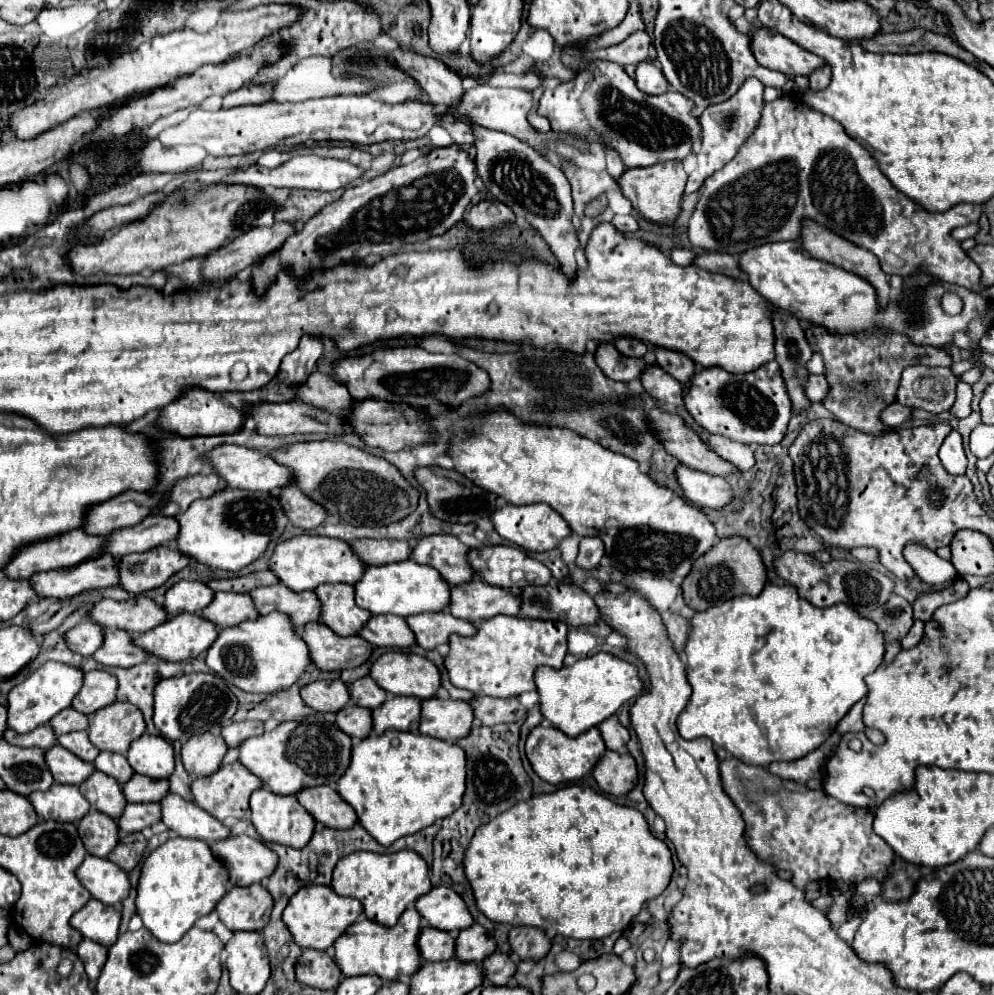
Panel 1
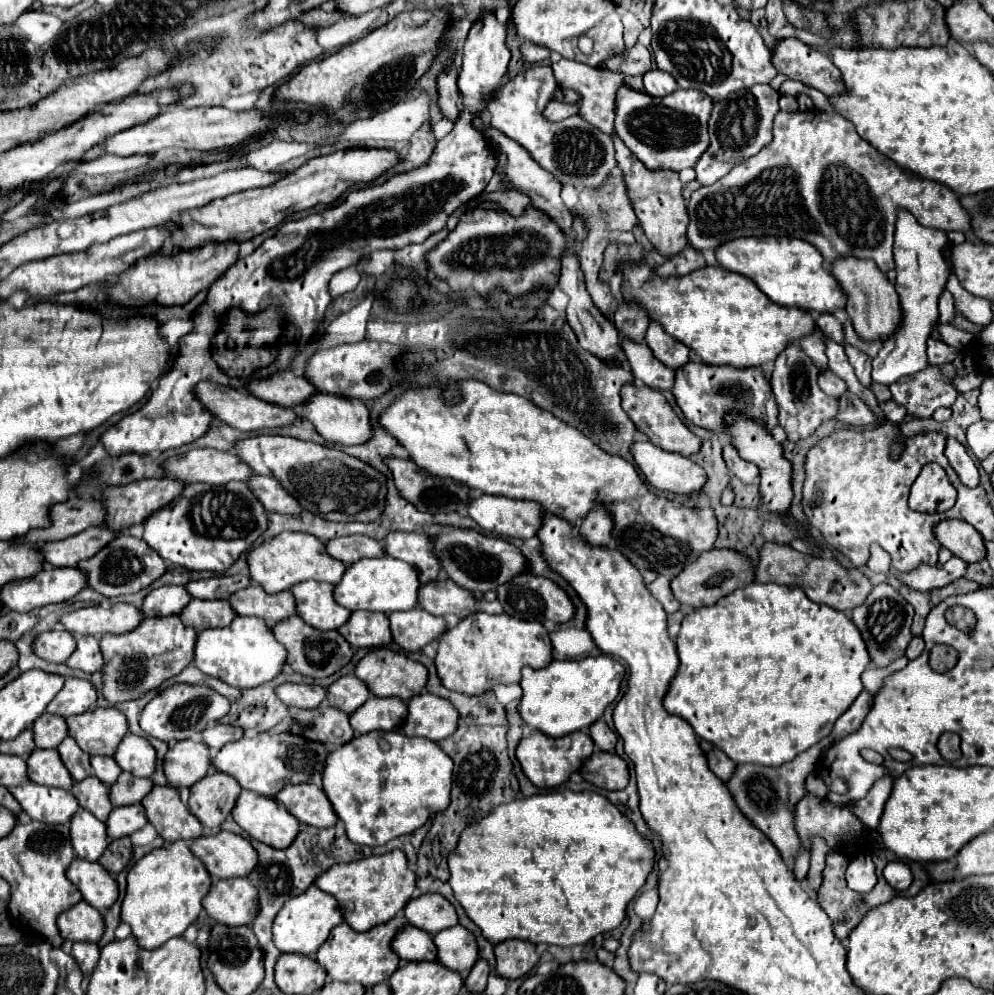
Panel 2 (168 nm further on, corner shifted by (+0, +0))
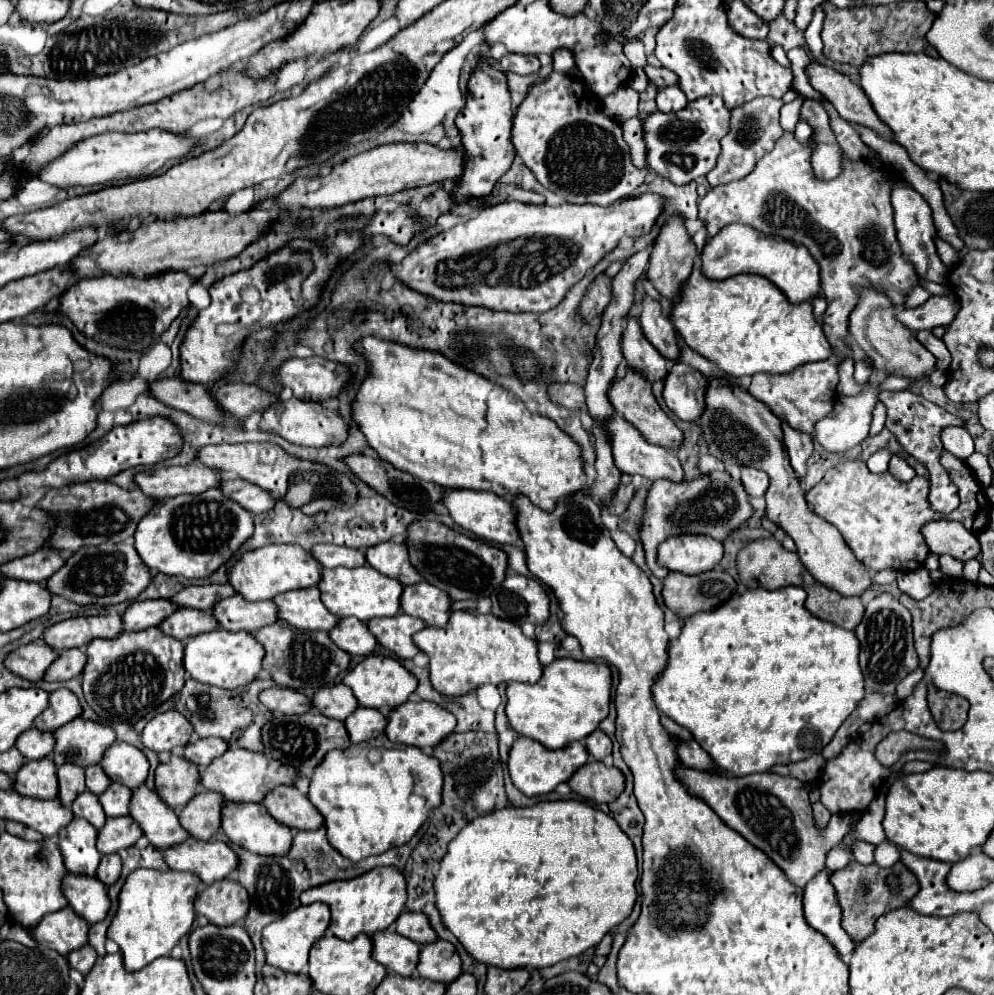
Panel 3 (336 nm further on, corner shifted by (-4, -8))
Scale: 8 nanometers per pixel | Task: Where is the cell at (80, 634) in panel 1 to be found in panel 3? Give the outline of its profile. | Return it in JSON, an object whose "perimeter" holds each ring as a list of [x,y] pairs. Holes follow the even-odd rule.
{"perimeter":[[[28,643],[6,655],[4,665],[14,675],[28,681],[40,681],[44,671],[56,659],[56,651],[50,651],[46,643]]]}

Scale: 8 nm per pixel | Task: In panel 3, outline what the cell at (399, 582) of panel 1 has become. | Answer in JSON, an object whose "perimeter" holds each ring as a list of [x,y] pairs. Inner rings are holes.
{"perimeter":[[[368,565],[354,567],[354,569],[346,569],[346,567],[324,569],[318,589],[320,589],[322,603],[338,619],[348,615],[358,617],[360,621],[366,621],[372,617],[394,617],[400,609],[402,585],[396,583],[396,579],[388,579],[386,575],[380,575],[376,569]]]}

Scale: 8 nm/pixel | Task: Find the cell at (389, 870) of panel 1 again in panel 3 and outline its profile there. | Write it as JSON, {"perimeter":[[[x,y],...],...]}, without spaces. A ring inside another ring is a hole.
{"perimeter":[[[374,867],[372,871],[360,877],[354,877],[348,881],[324,883],[300,895],[302,905],[310,905],[316,901],[326,903],[330,907],[332,935],[344,941],[352,941],[360,933],[372,935],[376,931],[384,931],[398,919],[398,915],[402,913],[406,905],[406,881],[404,881],[404,875],[396,867]]]}

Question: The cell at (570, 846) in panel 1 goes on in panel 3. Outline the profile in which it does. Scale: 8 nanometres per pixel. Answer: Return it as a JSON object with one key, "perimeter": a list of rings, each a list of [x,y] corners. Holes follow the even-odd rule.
{"perimeter":[[[568,799],[568,801],[540,801],[532,807],[504,807],[484,817],[476,817],[448,845],[448,853],[442,857],[440,869],[434,879],[434,891],[436,891],[436,907],[442,915],[444,927],[464,945],[468,955],[474,957],[478,963],[494,965],[500,969],[522,969],[522,967],[544,969],[556,965],[558,961],[576,957],[584,953],[588,947],[598,945],[606,933],[610,933],[618,923],[622,923],[632,913],[632,907],[636,903],[636,879],[638,879],[636,853],[632,841],[628,839],[628,835],[624,835],[618,823],[588,803]]]}

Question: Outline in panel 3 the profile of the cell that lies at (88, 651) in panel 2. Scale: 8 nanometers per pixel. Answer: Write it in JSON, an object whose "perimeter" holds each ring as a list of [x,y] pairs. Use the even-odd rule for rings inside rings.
{"perimeter":[[[80,649],[58,651],[56,661],[44,673],[44,681],[68,681],[72,677],[80,677],[84,665],[86,665],[84,651]]]}

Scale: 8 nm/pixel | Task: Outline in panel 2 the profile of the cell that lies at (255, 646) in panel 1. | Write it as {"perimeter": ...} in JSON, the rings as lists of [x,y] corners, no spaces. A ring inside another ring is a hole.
{"perimeter":[[[238,615],[228,627],[204,629],[198,633],[194,663],[202,673],[218,677],[232,687],[258,687],[282,673],[286,649],[274,639],[272,629],[264,619]]]}

